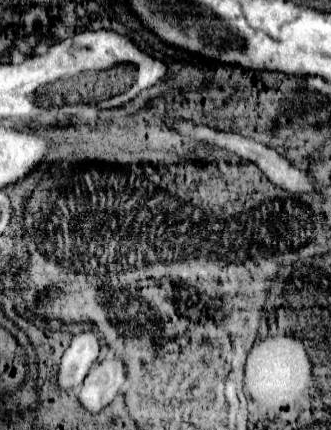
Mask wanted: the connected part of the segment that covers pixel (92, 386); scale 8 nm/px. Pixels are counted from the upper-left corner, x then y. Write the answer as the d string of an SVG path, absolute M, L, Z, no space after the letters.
M104 358L96 368L86 376L78 402L88 414L100 414L116 396L124 384L124 364L118 358Z

